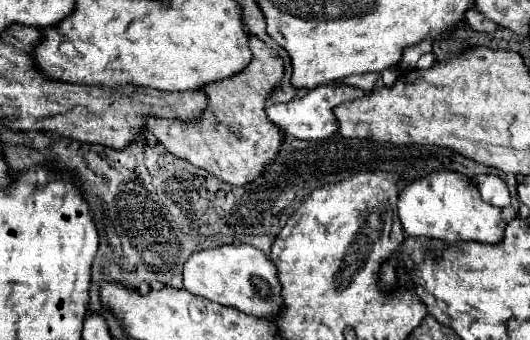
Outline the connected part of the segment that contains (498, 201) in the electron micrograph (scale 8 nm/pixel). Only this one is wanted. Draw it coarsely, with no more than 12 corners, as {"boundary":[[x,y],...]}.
{"boundary":[[475,176],[481,198],[499,208],[511,204],[499,176]]}

